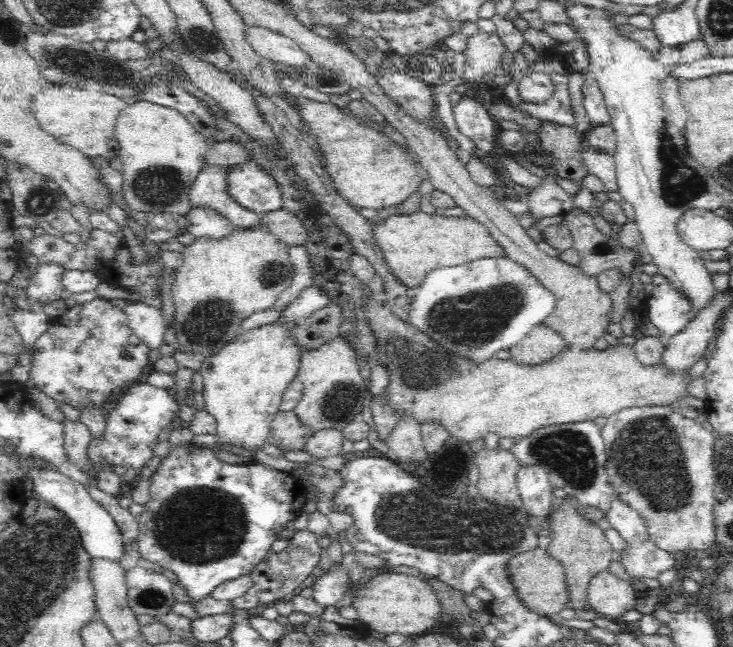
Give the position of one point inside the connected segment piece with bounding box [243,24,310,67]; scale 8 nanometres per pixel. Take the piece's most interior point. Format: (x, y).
(270, 45)

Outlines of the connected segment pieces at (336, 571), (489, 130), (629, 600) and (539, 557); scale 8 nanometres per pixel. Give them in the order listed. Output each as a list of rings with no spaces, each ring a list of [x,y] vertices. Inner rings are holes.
[[[333,564],[331,570],[312,584],[312,596],[316,605],[322,609],[335,606],[345,595],[348,582],[349,578],[343,566]]]
[[[465,93],[453,105],[453,111],[461,134],[470,138],[484,153],[491,154],[496,150],[495,118],[489,114],[489,107]]]
[[[608,571],[599,573],[588,586],[587,608],[601,618],[620,622],[636,605],[637,598],[630,585]]]
[[[542,548],[514,554],[506,562],[506,574],[518,602],[541,617],[557,616],[566,607],[564,570]]]

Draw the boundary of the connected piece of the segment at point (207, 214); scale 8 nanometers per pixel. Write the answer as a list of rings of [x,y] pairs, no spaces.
[[[195,209],[189,214],[190,228],[188,232],[196,238],[209,238],[210,240],[222,240],[234,232],[235,228],[228,220],[217,216],[206,209]]]

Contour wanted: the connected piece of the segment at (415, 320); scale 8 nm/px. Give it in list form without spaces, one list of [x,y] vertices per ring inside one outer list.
[[[504,256],[486,257],[428,272],[411,293],[407,320],[448,350],[474,358],[476,362],[484,362],[499,350],[518,344],[553,312],[554,305],[555,300],[550,292],[521,266]]]

